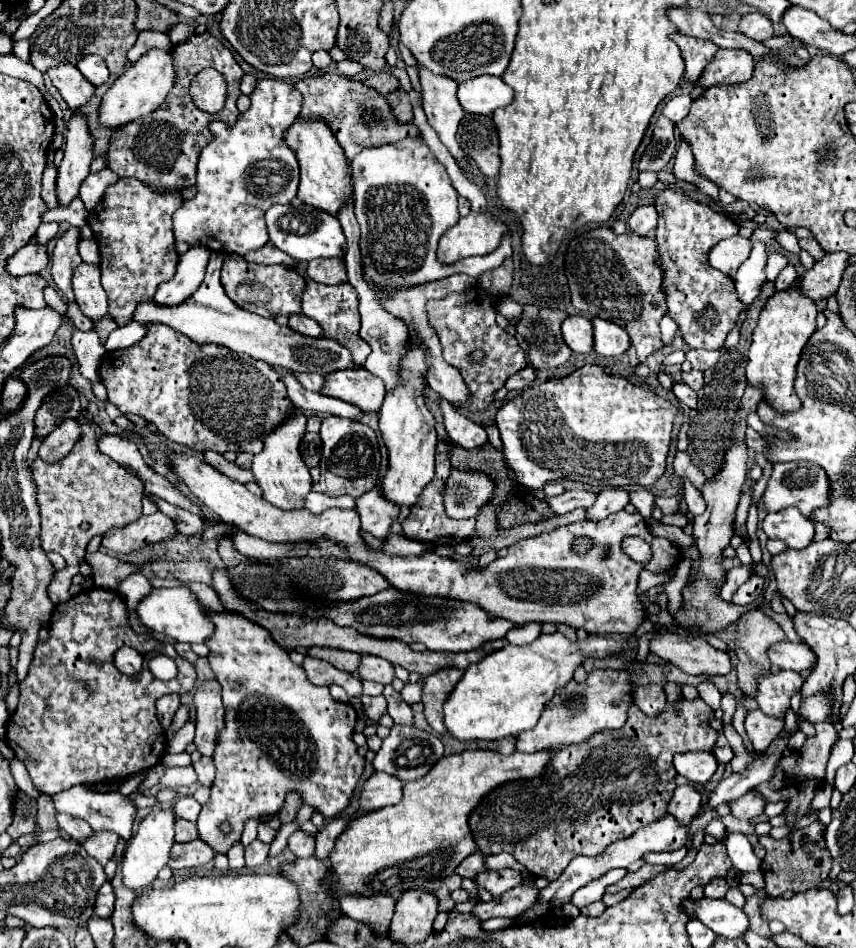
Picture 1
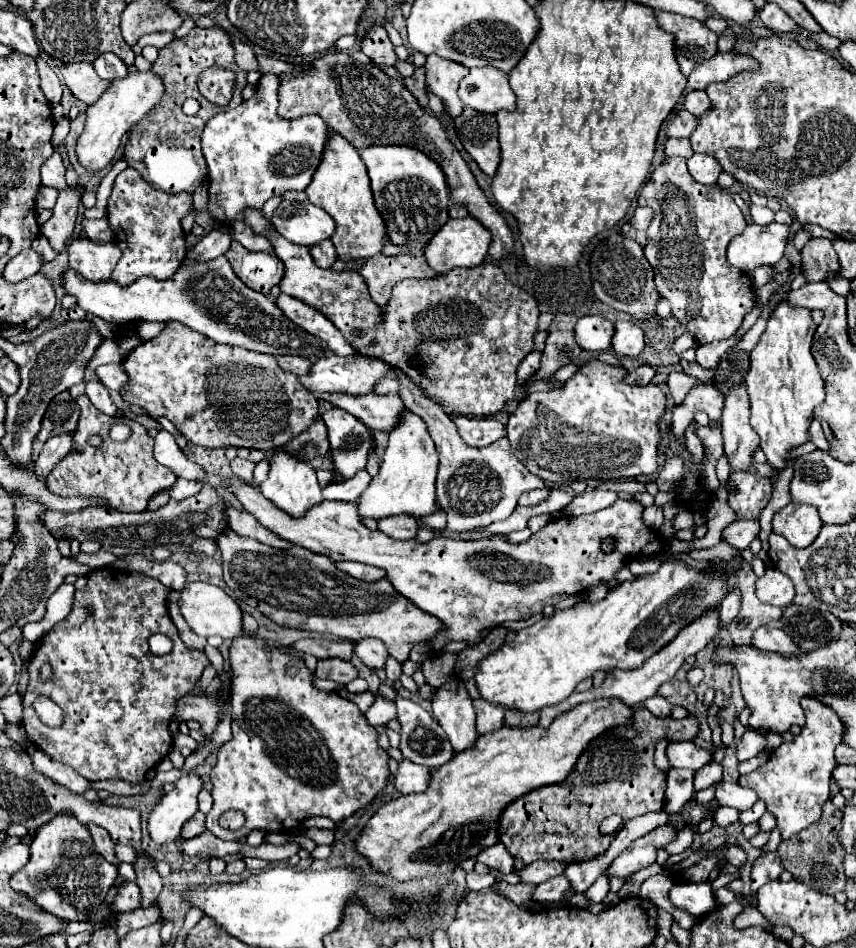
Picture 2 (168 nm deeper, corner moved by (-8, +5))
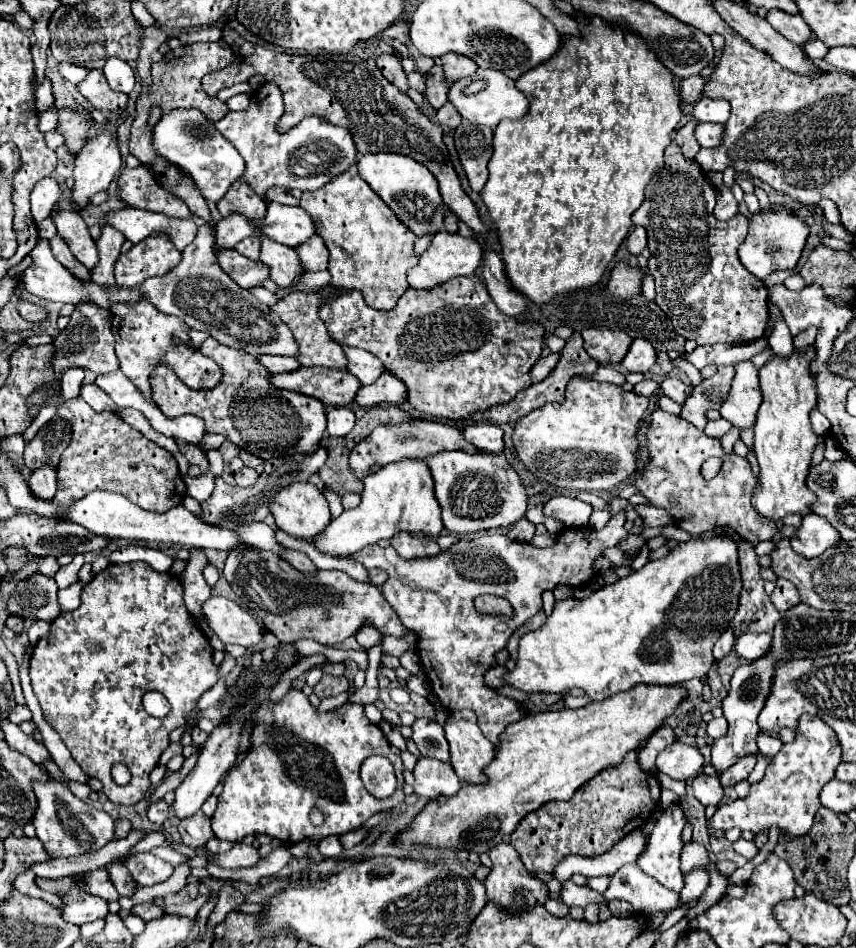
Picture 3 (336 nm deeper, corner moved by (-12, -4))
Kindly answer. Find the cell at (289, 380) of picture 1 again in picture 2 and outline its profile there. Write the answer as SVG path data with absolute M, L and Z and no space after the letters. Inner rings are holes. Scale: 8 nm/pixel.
M374 392L364 396L328 394L328 396L318 396L318 400L328 400L332 406L354 414L370 430L386 434L390 434L400 424L400 414L406 410L402 398L392 394L388 396L378 396Z

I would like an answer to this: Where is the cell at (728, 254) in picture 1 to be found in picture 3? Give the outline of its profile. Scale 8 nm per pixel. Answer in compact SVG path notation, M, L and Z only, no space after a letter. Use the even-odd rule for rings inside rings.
M774 205L776 211L772 213L758 213L750 217L750 229L748 229L748 237L744 239L744 243L738 249L738 257L742 261L742 265L758 279L766 279L770 273L780 271L780 269L794 269L800 253L804 249L806 237L810 233L810 227L794 217L786 207L778 207Z

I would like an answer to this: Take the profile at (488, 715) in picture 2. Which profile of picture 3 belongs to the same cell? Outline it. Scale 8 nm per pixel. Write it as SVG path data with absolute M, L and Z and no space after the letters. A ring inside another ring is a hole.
M622 509L600 531L592 527L560 531L556 543L546 549L534 549L530 543L510 541L506 535L496 533L464 537L442 551L440 557L404 561L392 547L368 545L356 557L350 557L350 561L388 573L382 593L400 615L400 621L418 635L418 655L432 691L446 709L472 709L478 715L480 731L496 745L498 735L522 717L518 703L498 697L482 679L486 669L496 663L496 651L504 649L508 637L540 611L544 591L554 591L558 585L572 589L590 585L596 577L594 561L604 555L604 549L616 547L628 537L624 523L626 511ZM478 595L496 595L510 601L514 617L478 613L474 607Z

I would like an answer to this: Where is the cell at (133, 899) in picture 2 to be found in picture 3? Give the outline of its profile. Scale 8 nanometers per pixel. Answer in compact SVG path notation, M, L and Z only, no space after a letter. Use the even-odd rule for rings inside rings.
M154 903L136 905L136 907L132 907L132 913L134 913L134 915L138 915L140 919L144 919L144 921L152 921L152 919L158 919L158 917L162 915L160 907L158 907L158 905L154 905Z

